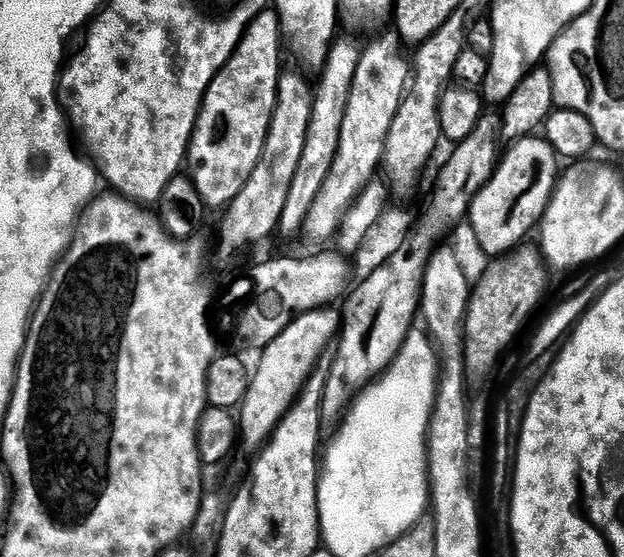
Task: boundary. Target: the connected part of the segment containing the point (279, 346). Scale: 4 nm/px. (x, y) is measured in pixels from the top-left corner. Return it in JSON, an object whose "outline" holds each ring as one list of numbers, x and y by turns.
{"outline":[[337,307,317,308,297,316,274,341,261,349,258,369,253,369,248,394,240,409,240,444,252,454,266,447,278,424,289,414,302,387,308,382,322,355,331,347,340,332,340,312]]}

